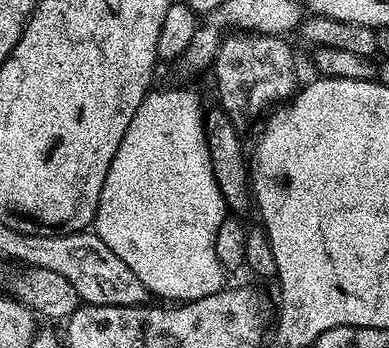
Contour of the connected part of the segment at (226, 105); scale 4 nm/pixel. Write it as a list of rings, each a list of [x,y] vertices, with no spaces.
[[[254,33],[231,34],[219,44],[213,72],[215,85],[219,89],[218,104],[236,128],[243,129],[247,123],[247,107],[270,108],[276,101],[286,100],[296,90],[295,55],[287,44],[288,40],[283,37]]]

